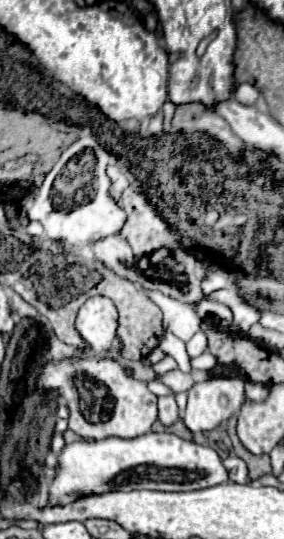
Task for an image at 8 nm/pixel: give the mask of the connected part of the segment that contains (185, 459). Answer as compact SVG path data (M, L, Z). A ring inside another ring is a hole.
M146 433L136 439L108 437L104 441L76 441L64 445L56 459L56 477L50 483L48 503L66 505L76 497L106 491L194 491L228 481L228 471L212 447L184 441L172 433ZM90 469L90 471L88 471ZM94 469L94 471L92 471ZM96 469L104 469L96 473Z

